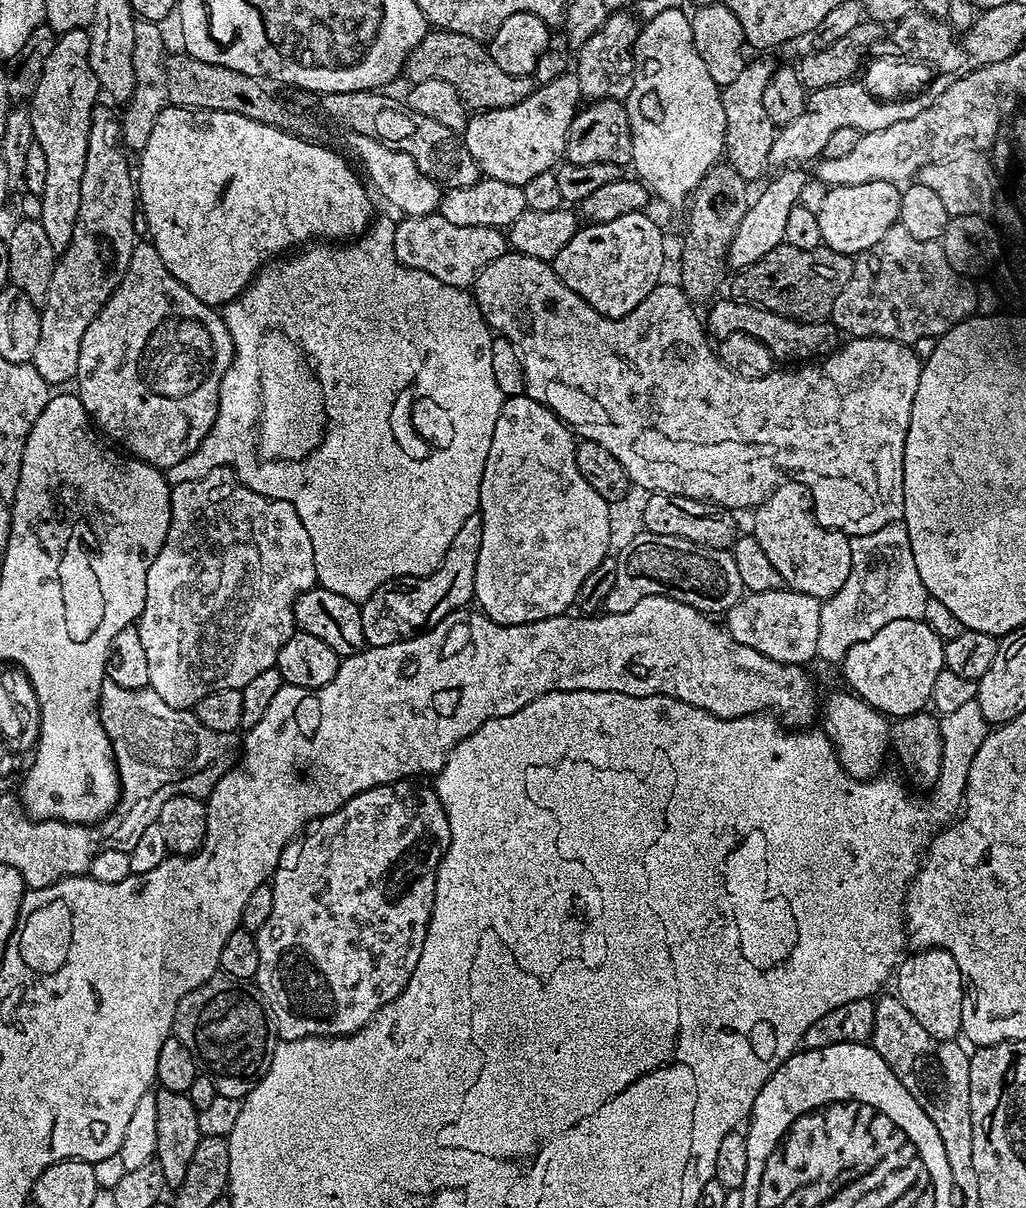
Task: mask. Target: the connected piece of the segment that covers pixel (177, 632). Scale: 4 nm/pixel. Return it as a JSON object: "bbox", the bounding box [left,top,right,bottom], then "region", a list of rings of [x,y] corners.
{"bbox":[135,466,317,709],"region":[[[212,466],[204,476],[196,480],[171,485],[172,501],[170,502],[170,530],[166,530],[166,542],[162,542],[162,550],[152,559],[146,574],[146,602],[135,625],[138,638],[142,638],[142,647],[146,650],[146,666],[150,670],[148,687],[166,702],[166,706],[195,709],[196,703],[206,694],[214,694],[214,690],[230,690],[244,688],[262,670],[270,670],[276,666],[278,650],[286,646],[286,642],[297,631],[296,619],[292,613],[294,602],[306,590],[317,587],[314,570],[314,546],[310,546],[310,534],[306,534],[306,526],[302,526],[302,518],[298,518],[298,510],[290,506],[290,502],[275,500],[269,496],[250,490],[239,475],[228,466]]]}

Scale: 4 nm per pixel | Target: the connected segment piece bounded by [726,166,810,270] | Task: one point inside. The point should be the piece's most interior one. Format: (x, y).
(763, 226)

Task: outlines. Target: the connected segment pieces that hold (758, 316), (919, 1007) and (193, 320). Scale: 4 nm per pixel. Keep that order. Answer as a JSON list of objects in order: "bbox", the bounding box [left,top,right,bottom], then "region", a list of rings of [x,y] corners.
[{"bbox":[706,299,838,362],"region":[[[717,299],[712,305],[717,304],[708,312],[708,320],[706,316],[706,331],[709,337],[717,341],[730,338],[730,334],[750,334],[764,343],[777,361],[788,360],[784,362],[808,362],[816,357],[823,358],[837,347],[838,332],[831,323],[791,320],[789,316],[759,308],[757,304],[747,303],[743,299],[731,299]]]},{"bbox":[894,948,966,1040],"region":[[[926,948],[911,954],[901,959],[894,973],[894,995],[902,1002],[902,1006],[906,1006],[906,1010],[910,1010],[910,1014],[914,1014],[930,1038],[956,1040],[961,1035],[962,1002],[966,987],[958,970],[958,962],[954,962],[944,948]]]},{"bbox":[74,242,236,470],"region":[[[140,242],[137,243],[134,254],[130,254],[130,266],[126,266],[126,274],[122,278],[122,282],[114,290],[114,294],[110,294],[110,298],[102,306],[102,310],[98,310],[94,322],[90,322],[90,326],[86,326],[86,334],[82,334],[82,350],[78,350],[78,370],[74,384],[75,387],[80,387],[78,395],[82,406],[88,412],[89,420],[93,425],[98,426],[99,431],[105,437],[109,436],[107,439],[113,445],[119,446],[127,455],[137,460],[146,462],[155,468],[167,470],[197,451],[203,445],[204,439],[215,429],[216,416],[220,412],[222,378],[232,364],[234,353],[236,351],[232,345],[230,330],[226,326],[223,315],[213,305],[203,304],[198,298],[194,298],[194,294],[190,294],[190,290],[186,290],[186,286],[182,286],[182,282],[178,282],[178,278],[174,278],[174,274],[170,274],[170,270],[166,270],[166,262],[162,262],[158,250],[152,243]]]}]

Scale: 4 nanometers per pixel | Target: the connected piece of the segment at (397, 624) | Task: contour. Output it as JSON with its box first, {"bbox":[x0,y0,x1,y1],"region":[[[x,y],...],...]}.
{"bbox":[360,515,482,648],"region":[[[479,515],[471,516],[462,522],[458,534],[454,534],[454,542],[448,544],[442,562],[430,575],[399,576],[378,586],[378,590],[360,604],[365,645],[369,648],[390,646],[399,640],[419,636],[424,629],[446,618],[446,614],[469,607],[476,595],[474,574],[478,570],[478,550],[481,547],[482,522]]]}

